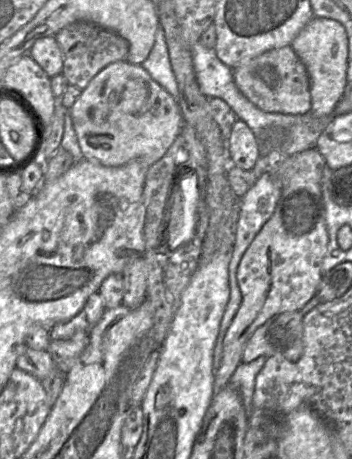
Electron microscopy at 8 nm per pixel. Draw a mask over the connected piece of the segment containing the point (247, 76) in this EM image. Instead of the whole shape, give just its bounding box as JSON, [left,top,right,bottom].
[233,45,311,115]

